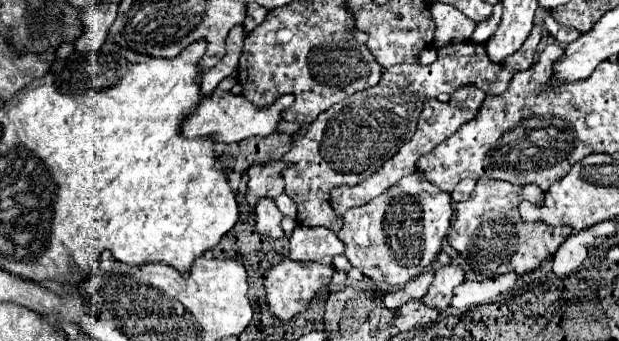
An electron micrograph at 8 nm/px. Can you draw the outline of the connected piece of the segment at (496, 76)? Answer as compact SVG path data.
M534 25L522 49L512 53L504 63L488 59L486 43L450 43L438 49L438 59L432 65L394 65L382 73L378 85L332 105L296 137L294 147L284 155L286 161L294 163L294 167L282 171L282 177L286 181L284 193L298 205L298 223L324 225L338 233L344 227L344 219L330 207L334 187L362 183L372 177L384 161L396 155L400 147L412 139L420 117L418 113L428 97L434 99L438 93L452 93L462 85L478 85L488 95L504 93L510 77L532 65L540 39L540 25Z

